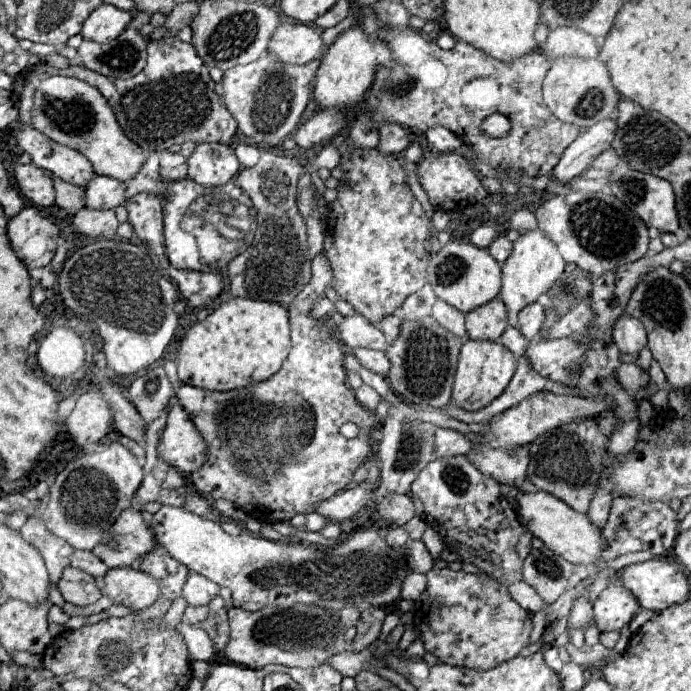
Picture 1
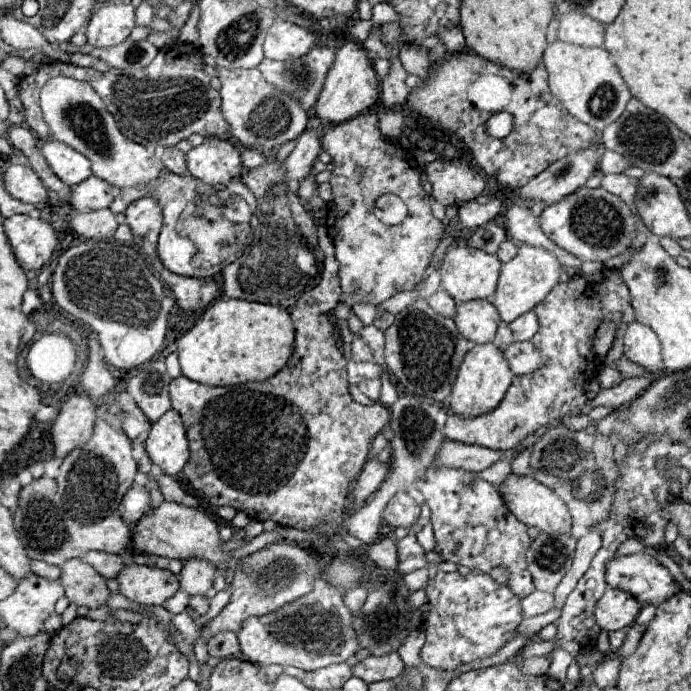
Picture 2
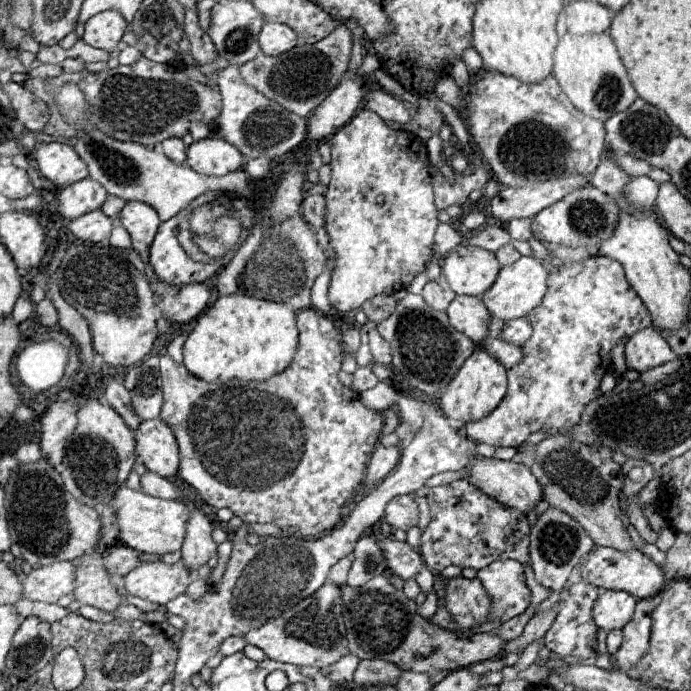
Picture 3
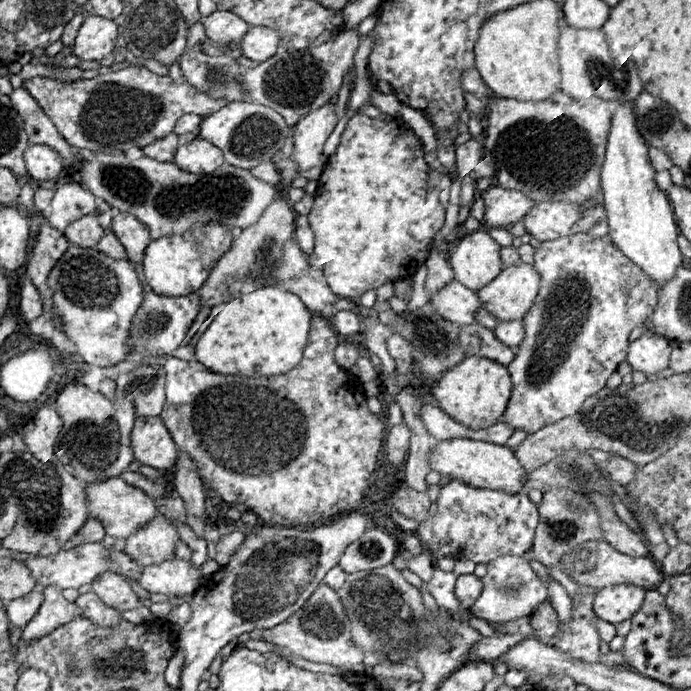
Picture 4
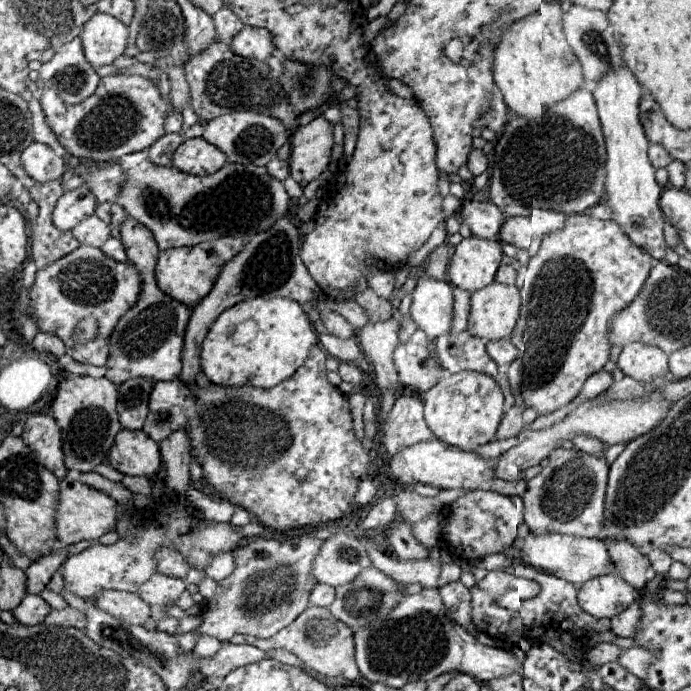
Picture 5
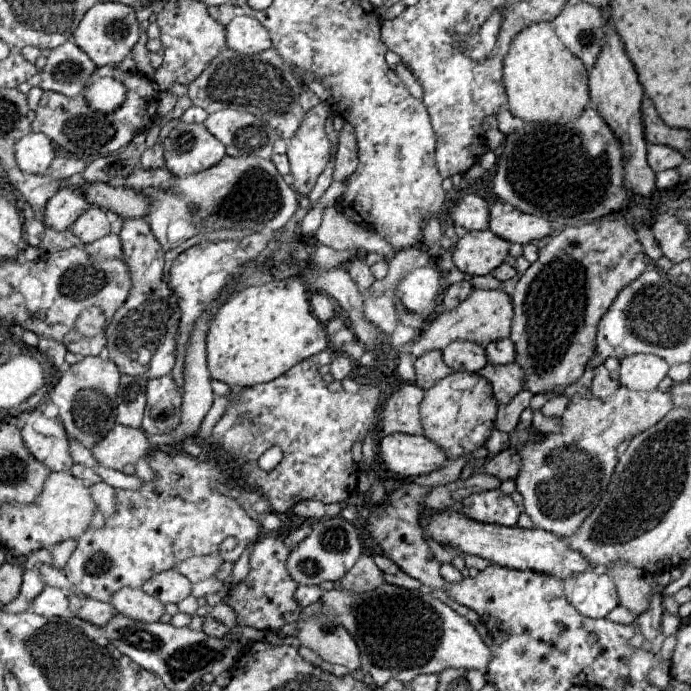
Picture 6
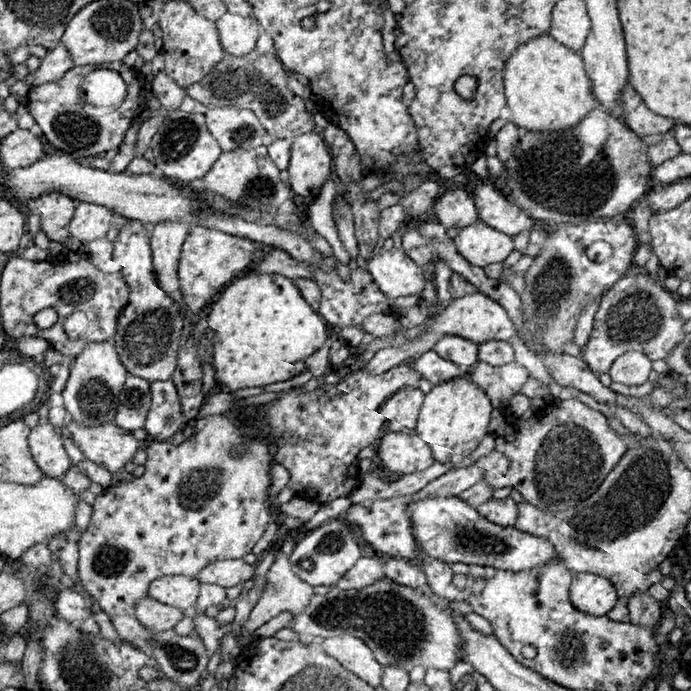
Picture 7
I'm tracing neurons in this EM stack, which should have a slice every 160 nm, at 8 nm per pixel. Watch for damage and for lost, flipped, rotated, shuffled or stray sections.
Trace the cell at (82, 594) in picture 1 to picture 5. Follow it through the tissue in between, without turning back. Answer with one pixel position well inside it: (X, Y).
(128, 607)

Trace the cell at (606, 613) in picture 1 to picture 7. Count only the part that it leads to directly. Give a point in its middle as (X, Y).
(591, 594)

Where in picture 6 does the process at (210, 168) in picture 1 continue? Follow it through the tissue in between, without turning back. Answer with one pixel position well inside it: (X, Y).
(190, 149)

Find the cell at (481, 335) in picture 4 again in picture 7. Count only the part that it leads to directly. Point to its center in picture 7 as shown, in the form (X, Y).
(461, 352)

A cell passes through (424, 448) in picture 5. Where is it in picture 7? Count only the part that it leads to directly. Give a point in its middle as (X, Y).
(402, 454)

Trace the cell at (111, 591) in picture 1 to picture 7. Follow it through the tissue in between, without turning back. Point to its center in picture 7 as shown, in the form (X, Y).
(182, 592)

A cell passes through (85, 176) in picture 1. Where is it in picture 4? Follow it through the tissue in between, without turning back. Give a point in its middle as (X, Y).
(43, 164)

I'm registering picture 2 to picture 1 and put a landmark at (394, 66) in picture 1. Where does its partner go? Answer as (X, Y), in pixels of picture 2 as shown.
(394, 66)

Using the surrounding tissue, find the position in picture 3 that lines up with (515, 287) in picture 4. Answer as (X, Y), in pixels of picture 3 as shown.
(509, 292)

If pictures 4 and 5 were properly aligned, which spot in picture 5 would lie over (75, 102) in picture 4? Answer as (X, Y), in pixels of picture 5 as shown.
(81, 103)

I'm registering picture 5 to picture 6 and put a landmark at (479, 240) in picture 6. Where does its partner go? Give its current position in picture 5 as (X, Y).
(479, 246)

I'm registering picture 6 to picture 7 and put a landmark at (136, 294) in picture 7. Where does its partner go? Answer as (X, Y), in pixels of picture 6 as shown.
(130, 290)

